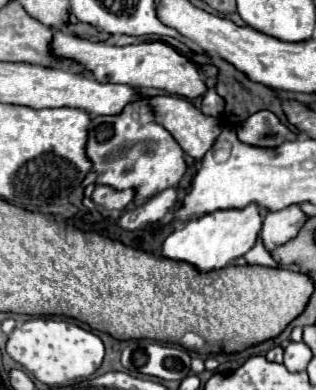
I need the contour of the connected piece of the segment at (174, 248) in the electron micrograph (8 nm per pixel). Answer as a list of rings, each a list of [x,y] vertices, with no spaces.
[[[247,205],[243,209],[213,211],[203,217],[195,217],[187,221],[183,229],[181,227],[175,229],[163,243],[163,257],[175,259],[175,261],[187,261],[195,265],[199,271],[221,269],[229,265],[231,259],[245,255],[257,243],[261,225],[263,225],[263,217],[257,205]]]

